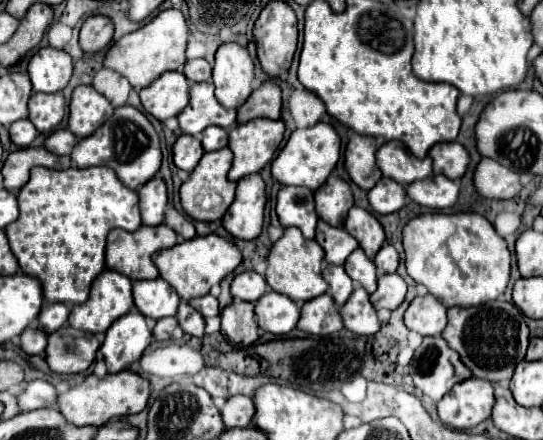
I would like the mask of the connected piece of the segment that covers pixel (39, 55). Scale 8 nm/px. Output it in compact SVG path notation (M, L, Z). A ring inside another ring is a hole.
M41 47L31 57L27 71L33 83L33 91L57 93L67 87L73 75L73 61L71 55L61 49Z

